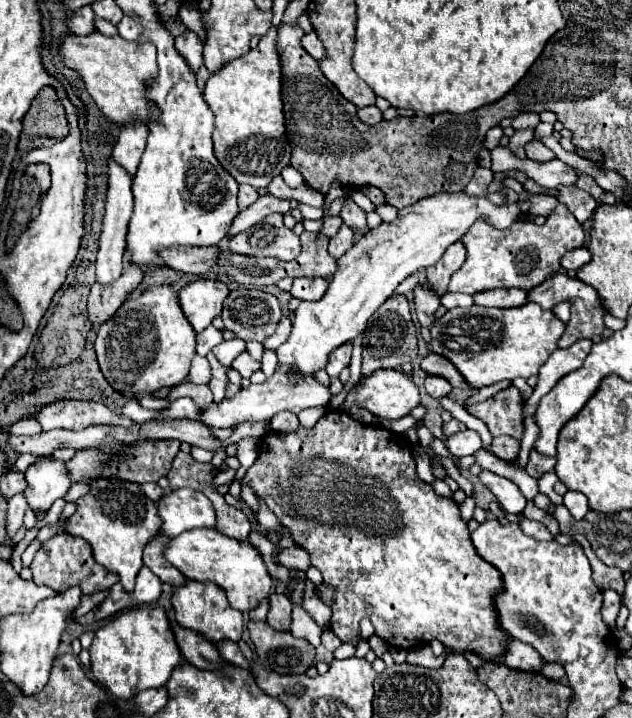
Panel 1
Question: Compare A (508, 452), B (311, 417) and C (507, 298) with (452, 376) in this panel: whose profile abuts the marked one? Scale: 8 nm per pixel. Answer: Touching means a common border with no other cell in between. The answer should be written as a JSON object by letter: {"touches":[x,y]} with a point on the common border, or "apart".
{"A":"apart","B":"apart","C":"apart"}

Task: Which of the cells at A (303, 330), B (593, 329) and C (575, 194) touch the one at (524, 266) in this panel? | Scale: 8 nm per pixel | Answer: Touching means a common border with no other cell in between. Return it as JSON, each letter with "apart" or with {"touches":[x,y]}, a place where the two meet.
{"A":{"touches":[490,225]},"B":{"touches":[542,282]},"C":{"touches":[570,212]}}

